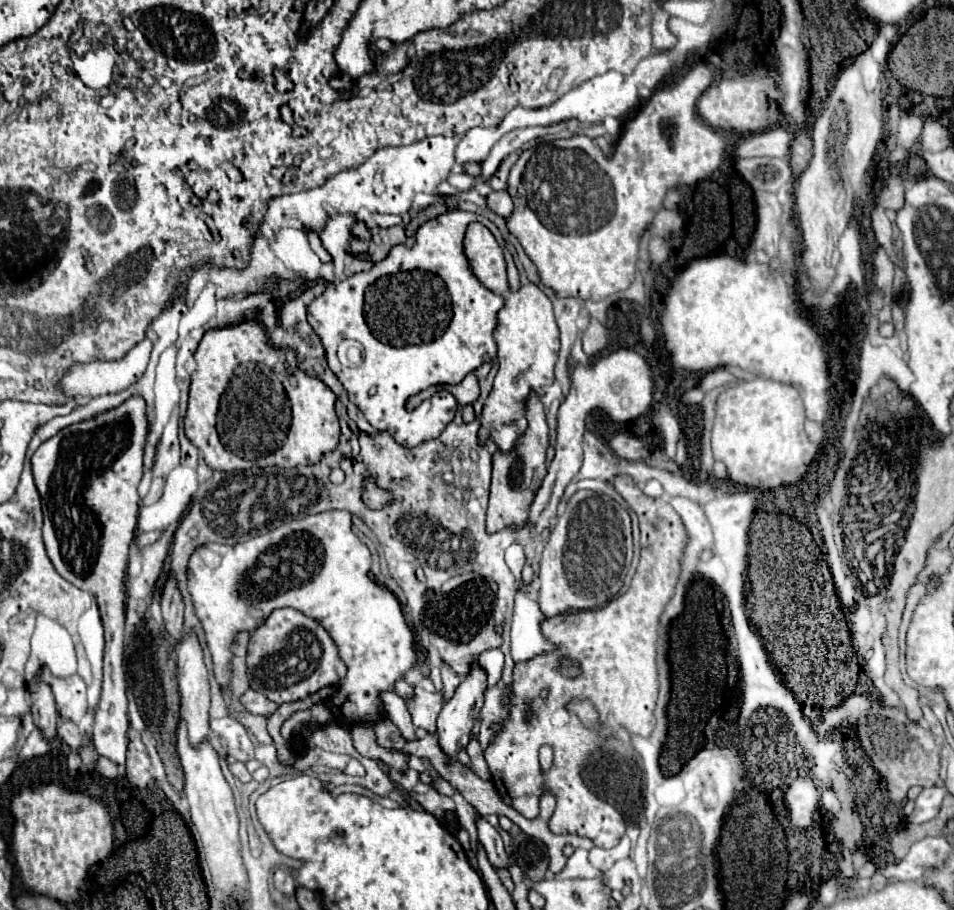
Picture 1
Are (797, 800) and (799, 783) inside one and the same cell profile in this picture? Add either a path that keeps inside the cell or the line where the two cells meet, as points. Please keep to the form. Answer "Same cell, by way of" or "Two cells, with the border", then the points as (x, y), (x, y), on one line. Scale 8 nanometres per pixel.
Same cell, by way of (798, 792)

